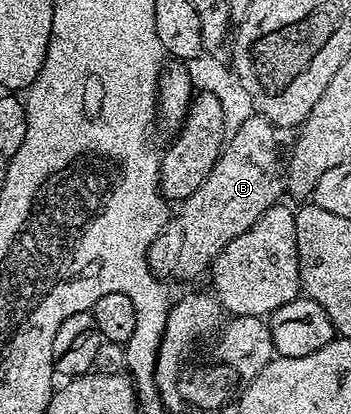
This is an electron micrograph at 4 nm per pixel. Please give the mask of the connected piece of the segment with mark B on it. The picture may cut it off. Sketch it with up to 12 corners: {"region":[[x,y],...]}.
{"region":[[252,114],[169,215],[150,267],[192,280],[286,192]]}

